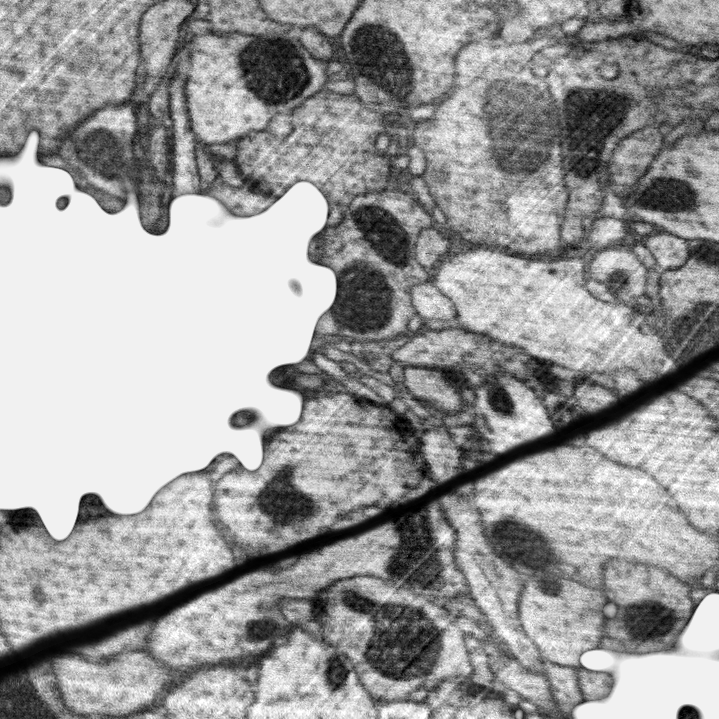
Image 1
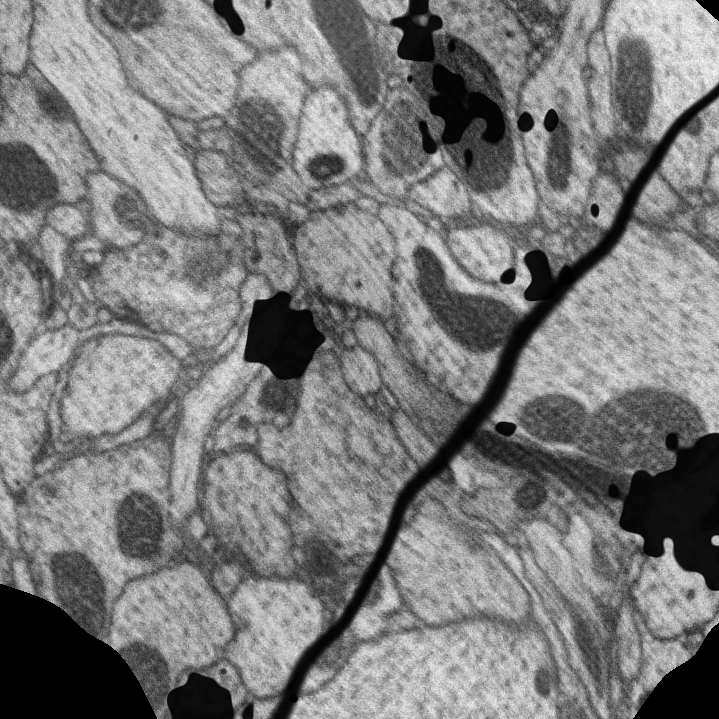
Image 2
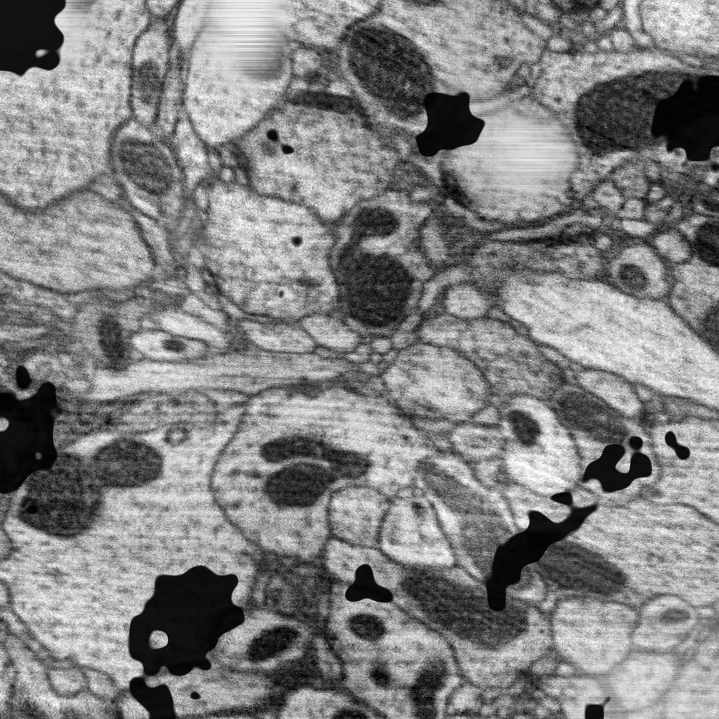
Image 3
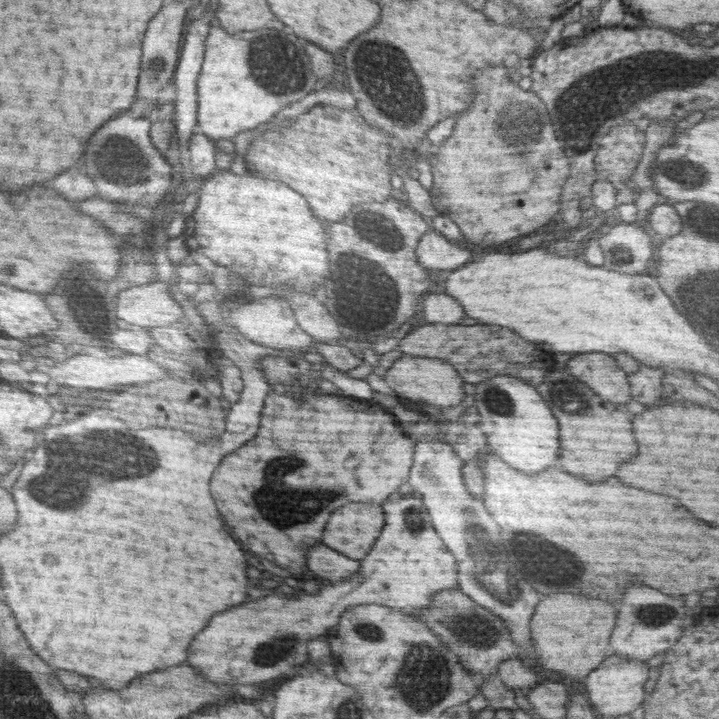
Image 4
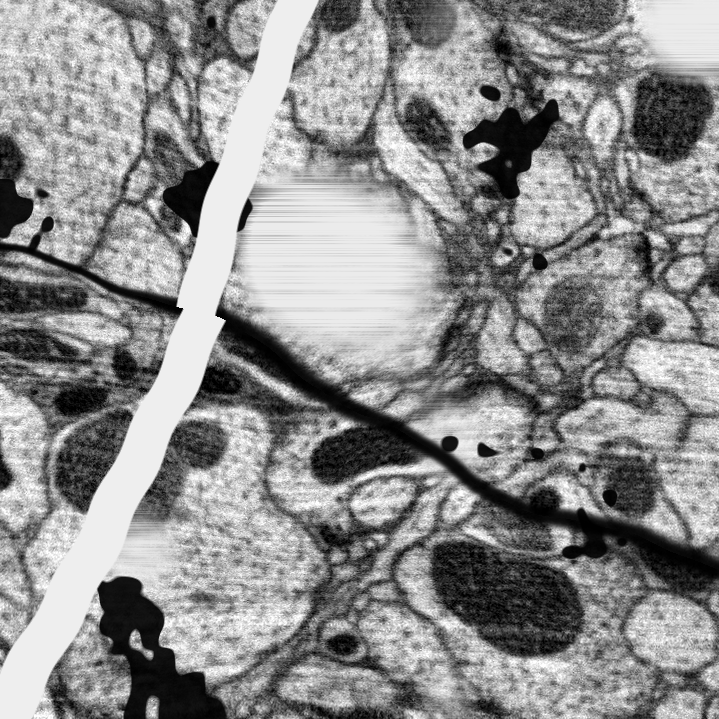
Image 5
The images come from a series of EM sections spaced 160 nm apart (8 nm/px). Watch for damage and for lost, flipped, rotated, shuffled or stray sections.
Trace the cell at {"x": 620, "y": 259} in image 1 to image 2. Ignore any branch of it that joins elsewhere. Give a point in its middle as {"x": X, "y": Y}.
{"x": 117, "y": 220}

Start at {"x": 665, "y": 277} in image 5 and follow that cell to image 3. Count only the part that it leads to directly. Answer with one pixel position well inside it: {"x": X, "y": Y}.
{"x": 670, "y": 245}

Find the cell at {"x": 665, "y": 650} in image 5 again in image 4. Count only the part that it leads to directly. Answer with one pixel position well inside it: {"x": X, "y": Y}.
{"x": 573, "y": 634}

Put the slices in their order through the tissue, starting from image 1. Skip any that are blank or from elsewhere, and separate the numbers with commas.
1, 4, 3, 2, 5

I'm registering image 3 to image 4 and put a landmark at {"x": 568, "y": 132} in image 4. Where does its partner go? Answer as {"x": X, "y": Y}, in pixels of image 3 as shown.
{"x": 578, "y": 137}

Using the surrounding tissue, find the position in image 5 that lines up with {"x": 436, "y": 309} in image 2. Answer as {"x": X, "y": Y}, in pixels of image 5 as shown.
{"x": 373, "y": 436}

